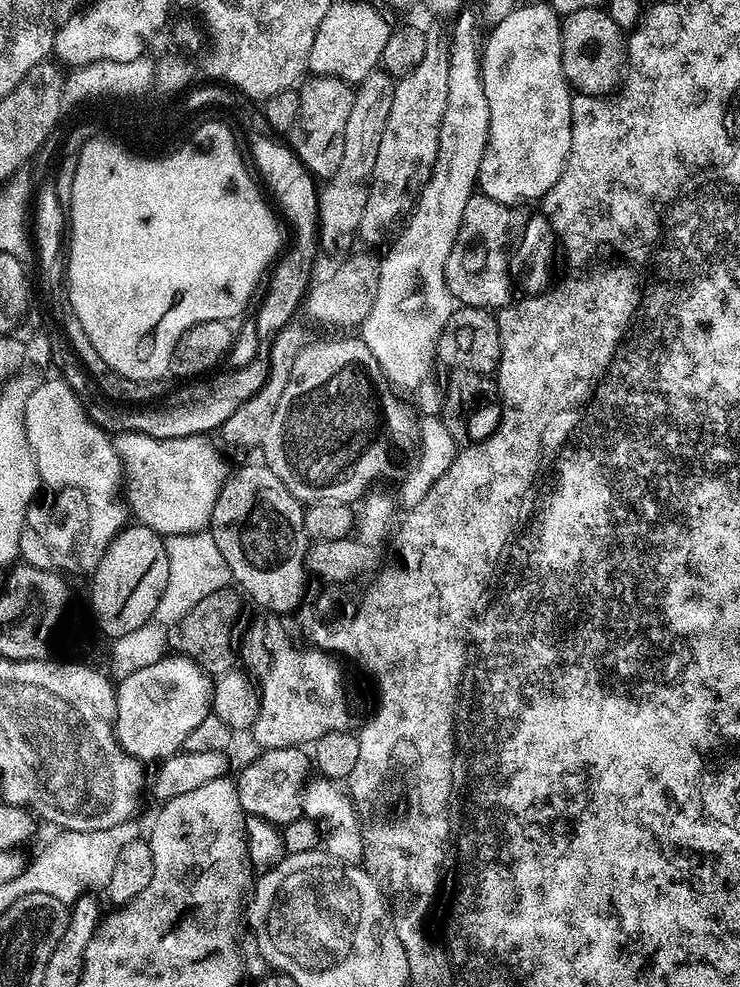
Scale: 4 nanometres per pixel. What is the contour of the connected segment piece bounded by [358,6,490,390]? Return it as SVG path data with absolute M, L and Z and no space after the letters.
M468 6L461 7L460 11L455 13L454 20L456 25L451 25L449 42L449 94L446 112L442 115L437 160L434 162L432 176L418 194L414 209L407 219L408 225L384 260L382 258L379 261L378 294L374 298L374 310L370 310L370 314L358 329L359 339L364 340L366 346L370 346L370 354L378 358L378 366L382 366L385 378L397 390L416 390L431 377L428 375L432 372L432 364L437 363L436 343L446 322L458 307L458 302L446 286L446 262L450 258L450 250L454 250L454 242L466 214L466 202L470 202L470 198L477 191L482 154L486 150L490 130L490 102L486 102L486 90L482 86L480 73L481 21L477 13L472 13Z

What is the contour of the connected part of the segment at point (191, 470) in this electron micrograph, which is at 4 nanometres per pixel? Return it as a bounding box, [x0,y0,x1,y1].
[115,431,226,538]

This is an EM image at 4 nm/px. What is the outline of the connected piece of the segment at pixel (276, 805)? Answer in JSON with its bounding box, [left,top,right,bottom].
[235,747,310,826]

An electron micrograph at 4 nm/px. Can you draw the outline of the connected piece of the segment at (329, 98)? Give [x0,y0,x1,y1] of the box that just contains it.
[290,77,356,178]

